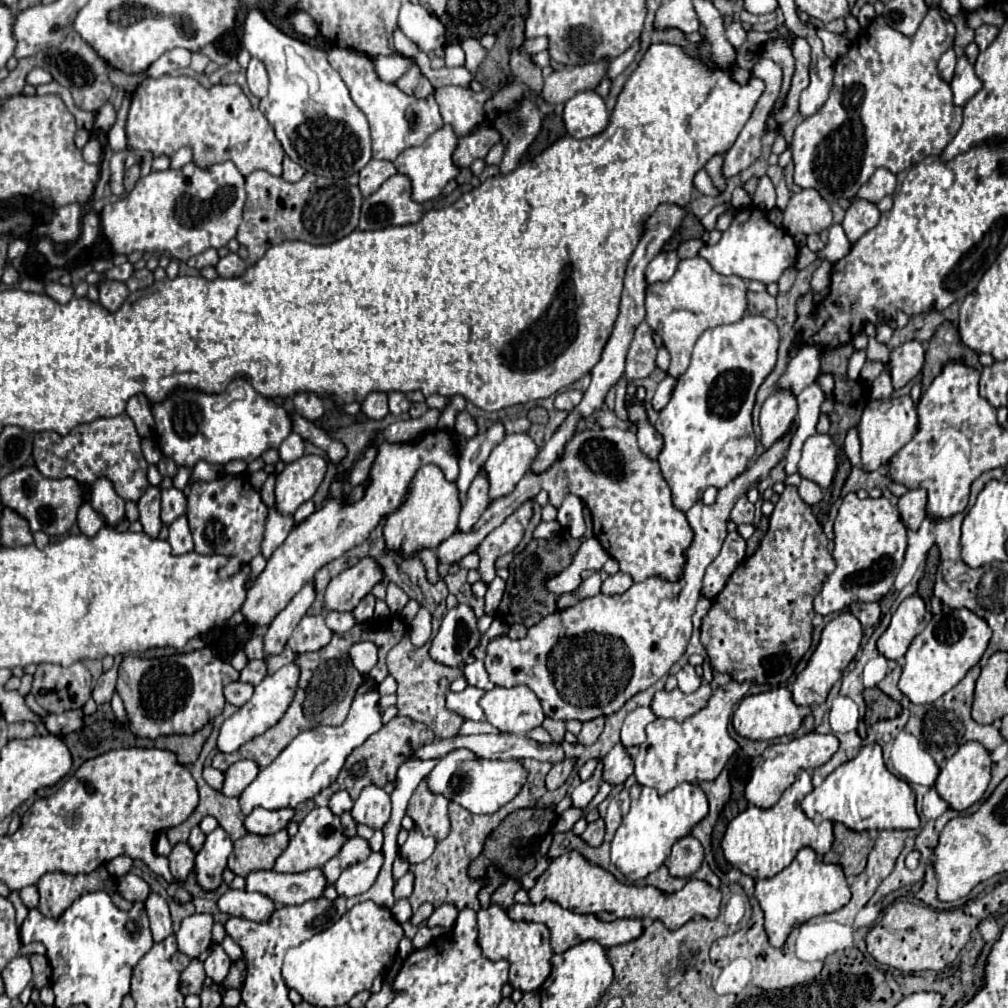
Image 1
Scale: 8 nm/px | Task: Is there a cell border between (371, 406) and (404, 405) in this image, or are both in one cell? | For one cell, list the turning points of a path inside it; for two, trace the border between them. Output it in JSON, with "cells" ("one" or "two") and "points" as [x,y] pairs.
{"cells":"two","points":[[387,393],[389,402],[389,413]]}

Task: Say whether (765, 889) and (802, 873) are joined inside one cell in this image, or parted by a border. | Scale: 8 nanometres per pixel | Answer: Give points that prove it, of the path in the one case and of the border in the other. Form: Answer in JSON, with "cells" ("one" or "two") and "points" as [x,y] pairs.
{"cells":"one","points":[[786,878]]}

